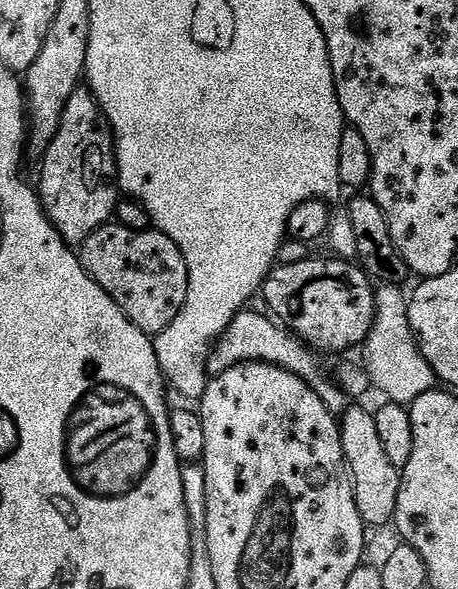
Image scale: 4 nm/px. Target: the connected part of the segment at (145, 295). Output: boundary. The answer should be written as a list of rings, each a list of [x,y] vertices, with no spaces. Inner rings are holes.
[[[118,222],[102,224],[85,238],[77,255],[93,282],[117,302],[129,322],[152,338],[165,330],[165,326],[177,318],[181,306],[185,306],[185,294],[189,294],[189,270],[185,258],[181,258],[181,250],[177,250],[173,238],[165,234],[154,230],[129,230]]]

